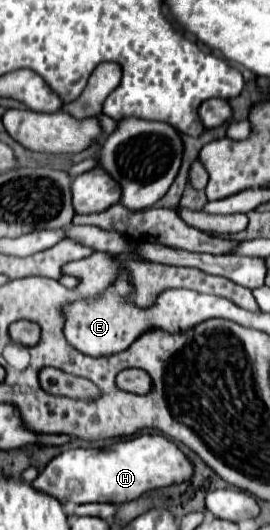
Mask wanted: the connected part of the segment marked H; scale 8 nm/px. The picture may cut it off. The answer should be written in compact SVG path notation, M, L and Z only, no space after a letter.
M141 434L119 440L109 448L75 448L55 456L47 468L31 482L39 492L57 498L61 504L111 502L123 504L137 500L141 494L193 478L191 460L177 448L175 442L161 434Z

